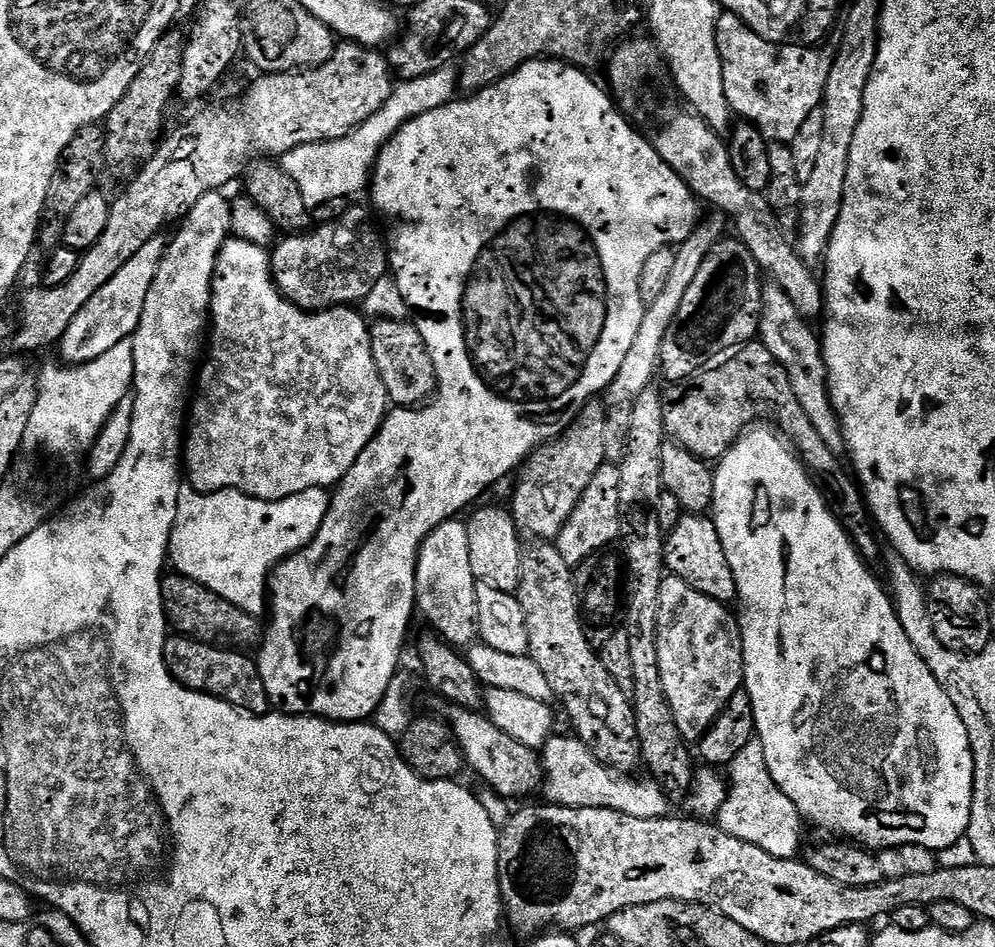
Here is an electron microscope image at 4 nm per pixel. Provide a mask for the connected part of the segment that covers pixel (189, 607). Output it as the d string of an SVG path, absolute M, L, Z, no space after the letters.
M165 575L161 579L160 589L164 614L168 617L168 626L173 633L201 640L204 644L227 641L240 650L252 650L261 643L262 624L257 617L246 614L246 610L238 610L226 602L226 598L214 594L214 590L206 590L206 586L194 582L189 576L172 575Z

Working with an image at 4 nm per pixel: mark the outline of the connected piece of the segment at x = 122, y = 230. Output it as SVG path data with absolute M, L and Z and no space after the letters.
M351 42L337 43L334 54L317 68L305 68L295 72L274 72L257 75L257 80L244 92L244 97L237 104L228 104L225 108L212 108L201 116L185 122L181 128L161 139L156 146L156 153L136 174L132 185L117 200L111 201L110 222L106 222L106 230L98 242L80 257L78 270L66 282L49 288L39 286L32 288L20 300L20 320L16 324L14 348L17 353L36 352L39 348L59 345L60 339L66 334L70 322L78 318L78 310L146 246L156 236L161 235L171 220L179 221L188 215L190 210L202 198L211 192L227 189L231 180L245 175L246 169L257 158L283 158L287 152L298 146L320 144L324 140L337 140L350 134L370 114L378 114L386 100L390 98L394 87L394 73L388 64L388 57L383 51L365 48L362 44Z

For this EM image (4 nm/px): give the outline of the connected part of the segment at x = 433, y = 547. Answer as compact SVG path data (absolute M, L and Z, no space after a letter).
M448 520L438 526L420 547L416 567L416 606L435 631L453 646L468 646L477 639L478 598L474 570L470 570L470 534L467 523Z

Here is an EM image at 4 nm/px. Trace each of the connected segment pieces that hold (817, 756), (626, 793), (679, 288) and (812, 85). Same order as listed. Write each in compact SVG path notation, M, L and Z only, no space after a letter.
M756 426L745 432L715 465L710 518L716 524L718 538L722 538L726 562L730 562L730 570L734 570L744 651L742 688L750 694L756 735L762 742L762 750L766 750L766 770L770 770L770 778L774 778L778 790L782 790L782 794L794 802L807 823L809 820L814 827L833 832L836 835L833 837L855 842L869 850L900 849L903 844L913 844L940 853L944 848L954 846L959 839L967 837L970 802L974 798L974 754L969 749L966 722L962 722L960 715L954 711L950 694L946 694L946 690L937 685L934 674L929 673L930 666L921 664L918 650L912 648L910 638L904 637L902 622L898 622L896 606L885 585L881 581L880 585L872 577L873 569L865 563L844 527L834 518L823 494L816 489L816 483L809 476L808 469L771 427Z
M554 734L542 749L544 782L542 796L547 803L560 804L563 808L605 808L630 814L630 818L662 818L669 815L669 793L655 780L635 780L635 775L619 772L602 763L575 735Z
M720 214L712 215L716 216L710 217L709 220L708 217L701 219L696 229L690 234L690 238L683 240L676 248L670 279L667 280L666 287L662 289L660 297L654 298L654 302L645 307L642 326L638 326L638 334L634 338L629 352L626 353L626 358L622 362L622 370L618 370L614 382L606 389L606 396L609 396L609 401L612 404L633 401L644 390L653 387L655 380L652 379L660 372L662 342L678 314L678 306L682 306L682 298L686 298L686 290L690 290L694 278L698 275L698 269L701 268L702 262L706 262L706 254L710 254L710 250L714 250L714 246L719 240L725 239L725 217Z
M725 11L716 20L716 41L722 58L722 82L733 113L760 128L769 142L791 145L802 122L823 105L833 49L793 42L775 44L754 34L733 12Z

